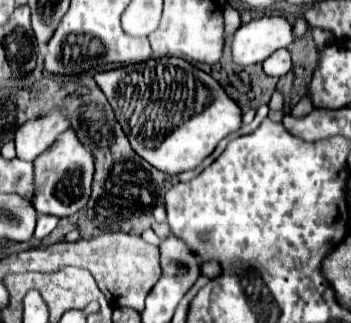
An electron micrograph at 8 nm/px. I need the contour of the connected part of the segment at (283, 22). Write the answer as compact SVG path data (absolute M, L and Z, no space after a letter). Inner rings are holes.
M262 16L242 24L234 34L234 62L242 66L264 62L278 48L286 48L294 42L296 36L292 30L294 26L286 16Z

